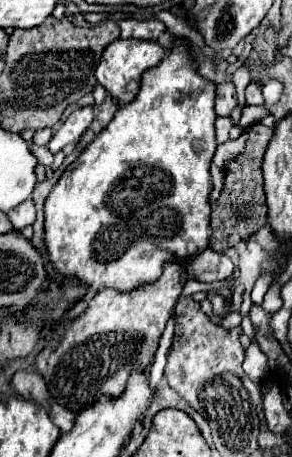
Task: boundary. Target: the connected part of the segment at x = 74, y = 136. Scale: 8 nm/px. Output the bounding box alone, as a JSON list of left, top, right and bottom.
[49,107,93,153]

